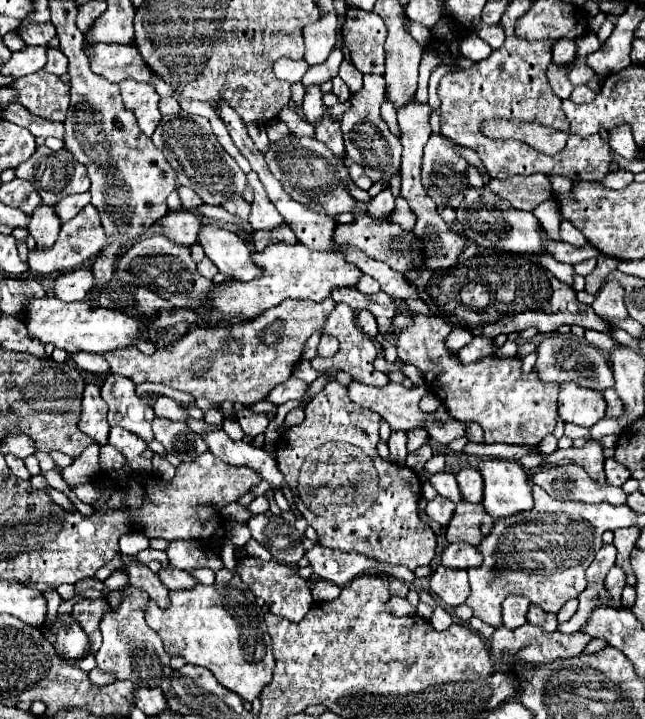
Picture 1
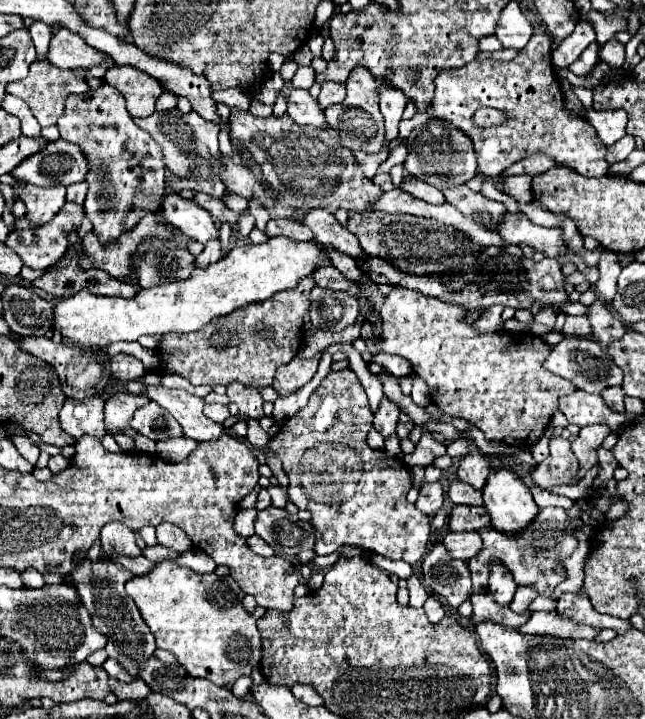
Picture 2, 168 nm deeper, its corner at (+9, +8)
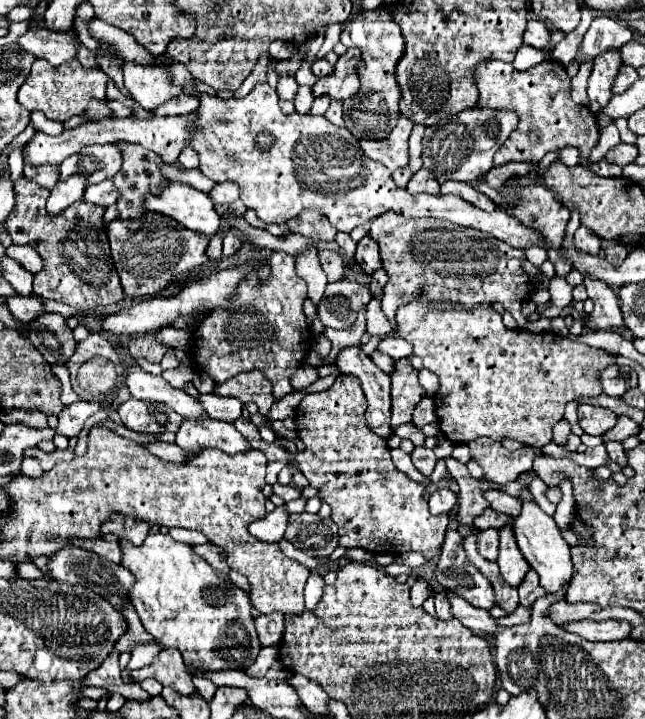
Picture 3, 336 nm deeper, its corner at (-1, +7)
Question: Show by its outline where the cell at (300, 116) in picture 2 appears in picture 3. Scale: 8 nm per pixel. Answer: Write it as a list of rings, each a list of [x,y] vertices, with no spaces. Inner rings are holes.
[[[299,86],[297,98],[295,98],[295,110],[299,114],[309,114],[313,100],[315,100],[315,94],[313,94],[311,86]]]

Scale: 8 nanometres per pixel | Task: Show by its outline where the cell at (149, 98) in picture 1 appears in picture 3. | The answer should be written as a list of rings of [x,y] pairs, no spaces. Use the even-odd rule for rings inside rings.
[[[125,62],[123,84],[131,96],[151,112],[179,94],[179,90],[167,82],[167,74],[163,74],[159,66],[131,66],[131,62]]]

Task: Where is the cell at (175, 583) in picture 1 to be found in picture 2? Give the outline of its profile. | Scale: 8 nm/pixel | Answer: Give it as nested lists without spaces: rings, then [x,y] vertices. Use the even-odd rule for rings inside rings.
[[[113,553],[113,557],[111,557],[115,563],[119,563],[119,565],[123,565],[125,569],[129,569],[133,575],[143,575],[143,573],[147,573],[147,571],[151,571],[153,569],[153,561],[149,561],[149,559],[145,559],[143,555],[139,555],[139,557],[121,557],[121,553]]]

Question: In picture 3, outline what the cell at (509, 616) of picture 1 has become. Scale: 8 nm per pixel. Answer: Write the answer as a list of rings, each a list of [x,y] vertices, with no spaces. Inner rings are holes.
[[[505,526],[503,530],[499,530],[499,536],[501,536],[501,544],[499,544],[497,564],[501,568],[501,576],[509,586],[517,588],[529,570],[527,560],[519,554],[519,548],[511,538],[511,526]]]

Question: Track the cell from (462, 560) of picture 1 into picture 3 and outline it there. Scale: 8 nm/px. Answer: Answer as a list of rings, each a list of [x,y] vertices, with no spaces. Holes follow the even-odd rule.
[[[483,530],[477,536],[477,552],[487,560],[497,560],[499,548],[499,534],[497,530]]]

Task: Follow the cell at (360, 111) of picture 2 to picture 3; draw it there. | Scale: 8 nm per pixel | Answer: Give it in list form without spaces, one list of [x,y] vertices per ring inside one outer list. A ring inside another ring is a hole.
[[[383,8],[359,10],[351,16],[351,20],[343,24],[341,40],[351,40],[351,48],[361,50],[361,60],[357,66],[361,88],[353,98],[343,100],[345,128],[359,140],[387,138],[399,116],[399,86],[395,82],[393,68],[403,54],[401,30],[395,26],[395,22],[391,22],[391,18],[387,18],[387,14],[383,16]]]

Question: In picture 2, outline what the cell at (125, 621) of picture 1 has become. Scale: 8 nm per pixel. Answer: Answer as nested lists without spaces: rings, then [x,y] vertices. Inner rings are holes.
[[[81,553],[81,565],[77,565],[77,569],[63,579],[65,583],[71,583],[77,589],[81,601],[85,603],[93,617],[93,625],[97,627],[99,633],[103,633],[109,639],[105,647],[107,655],[111,659],[117,659],[127,673],[137,675],[145,661],[155,653],[157,645],[153,633],[139,615],[139,609],[135,607],[133,599],[125,593],[125,583],[131,579],[131,573],[125,567],[107,559],[99,559],[93,563],[85,553]]]

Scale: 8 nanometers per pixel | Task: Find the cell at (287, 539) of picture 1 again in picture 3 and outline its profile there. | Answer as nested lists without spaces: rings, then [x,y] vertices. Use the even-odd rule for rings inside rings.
[[[289,514],[285,540],[313,558],[327,558],[337,548],[337,526],[331,518],[321,520],[317,514]]]

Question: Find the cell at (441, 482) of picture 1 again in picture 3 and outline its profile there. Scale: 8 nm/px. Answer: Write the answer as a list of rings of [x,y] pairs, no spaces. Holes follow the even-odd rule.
[[[487,490],[483,496],[489,502],[489,508],[493,508],[497,512],[507,514],[507,516],[519,514],[519,498],[513,498],[505,492],[499,492],[499,490]]]

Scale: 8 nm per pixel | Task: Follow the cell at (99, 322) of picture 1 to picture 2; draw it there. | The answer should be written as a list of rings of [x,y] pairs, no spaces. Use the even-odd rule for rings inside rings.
[[[271,237],[263,245],[239,243],[223,259],[205,269],[193,269],[189,279],[157,285],[151,289],[139,289],[133,297],[99,297],[91,291],[79,291],[73,297],[61,299],[53,309],[53,329],[63,335],[65,341],[85,347],[107,347],[115,341],[137,341],[141,335],[167,335],[171,331],[191,333],[207,325],[211,319],[229,315],[233,309],[245,307],[255,301],[265,301],[277,291],[297,287],[301,277],[313,275],[315,283],[323,289],[347,291],[359,295],[359,285],[345,281],[341,273],[327,265],[329,257],[317,243],[299,243],[287,237]]]

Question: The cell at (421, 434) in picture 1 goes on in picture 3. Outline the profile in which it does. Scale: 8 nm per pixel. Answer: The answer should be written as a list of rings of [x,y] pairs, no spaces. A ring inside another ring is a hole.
[[[421,446],[421,448],[415,448],[415,450],[411,452],[411,458],[413,458],[415,468],[417,468],[423,476],[429,476],[429,474],[433,472],[433,468],[435,468],[435,462],[437,462],[433,450],[423,448],[423,446]]]

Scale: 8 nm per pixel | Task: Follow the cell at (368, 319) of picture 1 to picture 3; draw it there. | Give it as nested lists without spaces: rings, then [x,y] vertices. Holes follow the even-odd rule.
[[[393,336],[383,338],[383,340],[379,342],[377,350],[383,352],[383,354],[389,354],[389,356],[395,358],[395,360],[401,360],[401,358],[405,358],[405,356],[411,356],[411,352],[413,352],[409,342],[405,342],[403,338],[393,338]]]

